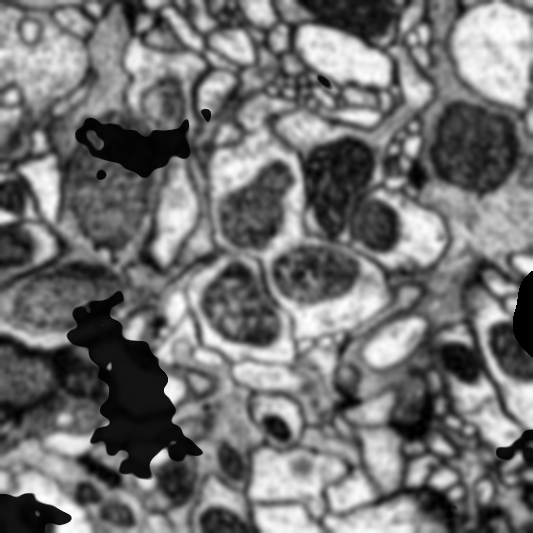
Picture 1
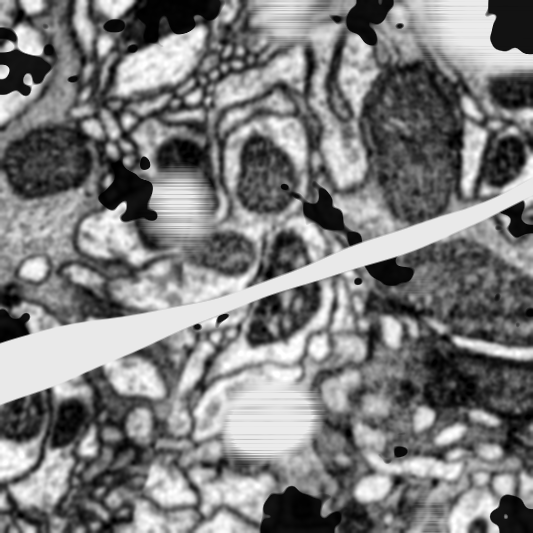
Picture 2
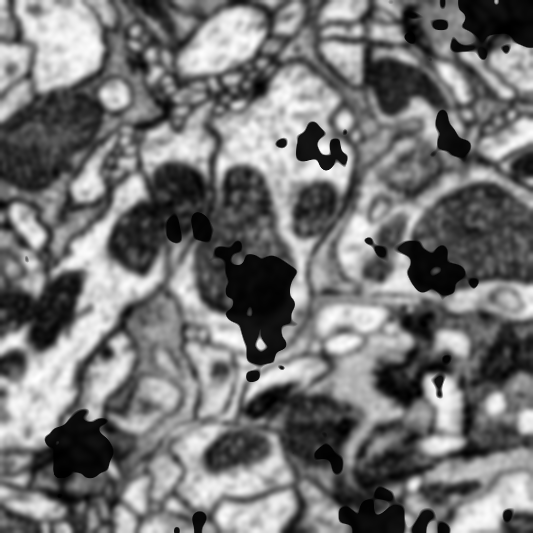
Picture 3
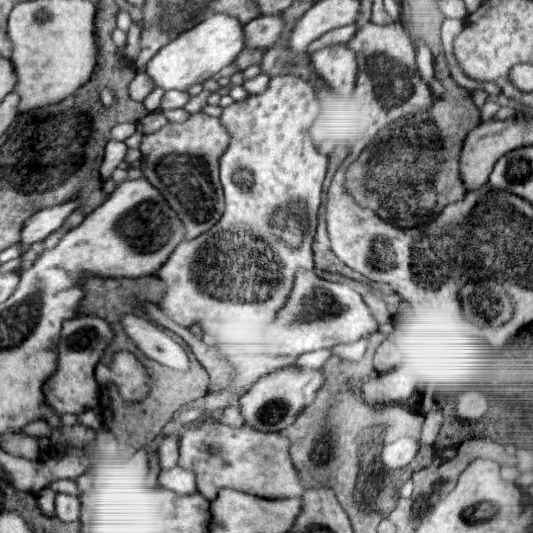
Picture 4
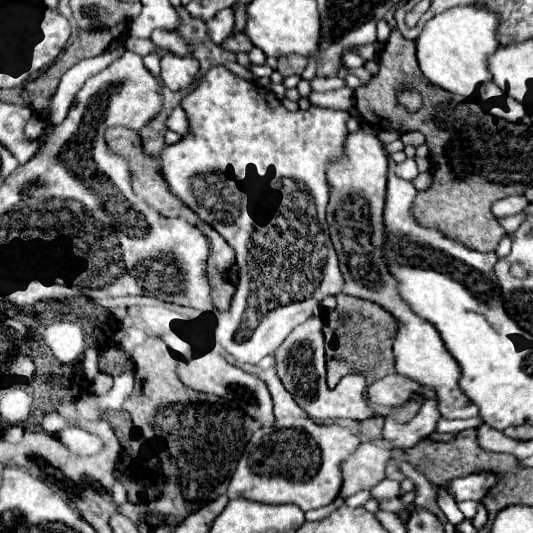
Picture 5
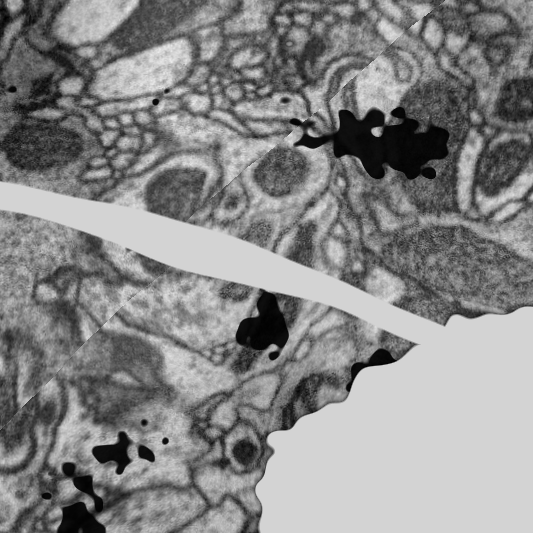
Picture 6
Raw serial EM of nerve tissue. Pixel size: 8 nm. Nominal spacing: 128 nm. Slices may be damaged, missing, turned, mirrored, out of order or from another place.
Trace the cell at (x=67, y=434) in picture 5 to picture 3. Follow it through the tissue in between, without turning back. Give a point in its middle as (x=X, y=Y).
(x=436, y=445)

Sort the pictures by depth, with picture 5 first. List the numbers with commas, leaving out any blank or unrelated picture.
5, 3, 4, 1, 2, 6

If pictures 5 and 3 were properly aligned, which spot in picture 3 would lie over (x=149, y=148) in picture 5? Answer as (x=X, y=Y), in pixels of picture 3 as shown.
(x=389, y=144)

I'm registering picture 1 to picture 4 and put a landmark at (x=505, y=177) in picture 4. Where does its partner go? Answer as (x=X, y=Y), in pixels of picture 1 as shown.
(x=13, y=198)

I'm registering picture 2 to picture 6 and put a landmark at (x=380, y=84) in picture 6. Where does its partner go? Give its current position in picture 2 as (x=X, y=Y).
(x=356, y=66)

